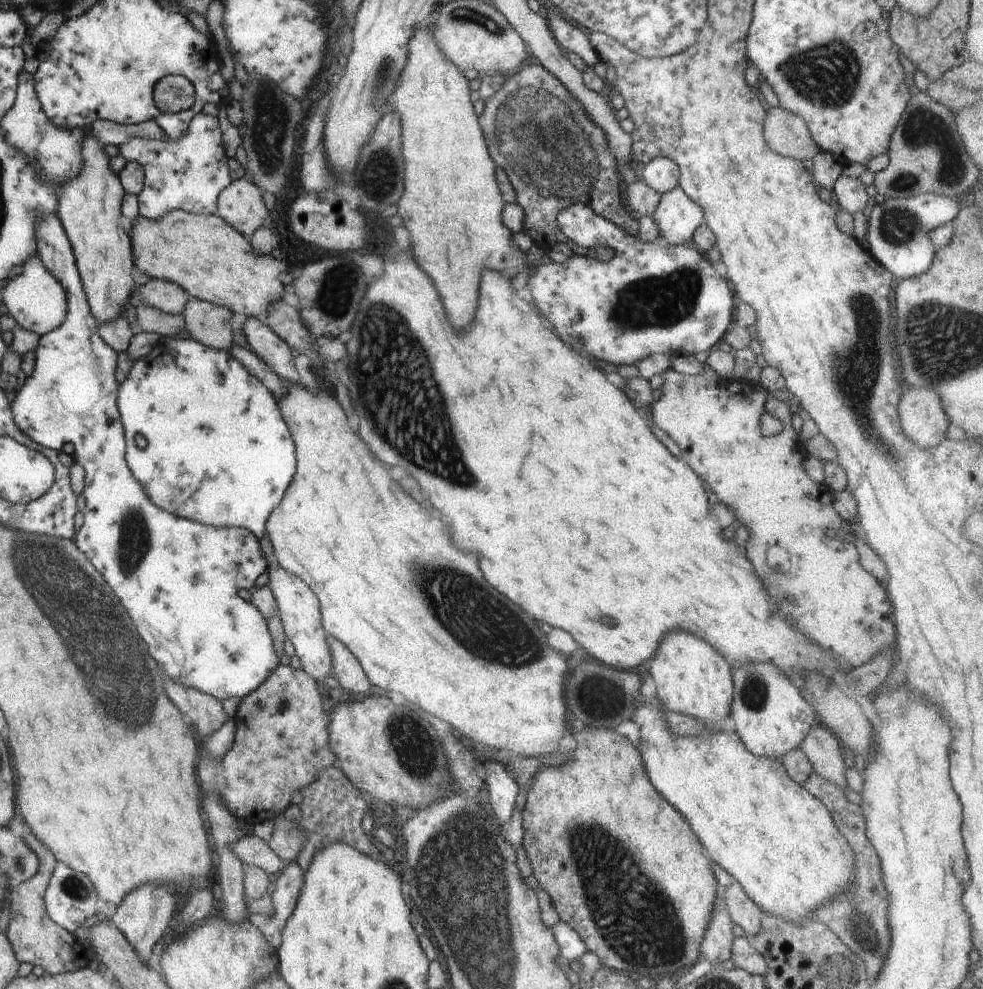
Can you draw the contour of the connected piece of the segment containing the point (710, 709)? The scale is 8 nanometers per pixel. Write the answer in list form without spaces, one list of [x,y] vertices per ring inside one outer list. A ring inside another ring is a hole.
[[[684,630],[666,634],[658,644],[654,658],[650,660],[649,671],[656,684],[656,696],[660,700],[661,708],[696,717],[703,722],[706,731],[724,731],[722,723],[724,718],[729,716],[734,692],[732,670],[726,659],[705,640],[702,640],[702,637],[694,636]]]

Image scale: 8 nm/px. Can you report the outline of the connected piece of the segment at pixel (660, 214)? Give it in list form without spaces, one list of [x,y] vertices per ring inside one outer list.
[[[679,186],[661,194],[651,217],[659,228],[660,242],[668,245],[692,244],[694,231],[704,224],[702,207]]]

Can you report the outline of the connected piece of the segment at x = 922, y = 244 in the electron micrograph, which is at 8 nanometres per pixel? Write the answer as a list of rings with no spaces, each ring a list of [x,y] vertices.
[[[935,194],[907,199],[885,199],[875,205],[867,217],[868,251],[896,278],[905,279],[923,273],[932,264],[937,249],[931,243],[929,232],[957,217],[958,200]]]

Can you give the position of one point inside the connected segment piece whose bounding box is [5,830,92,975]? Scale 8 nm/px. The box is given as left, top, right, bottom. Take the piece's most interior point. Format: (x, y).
(35, 937)

